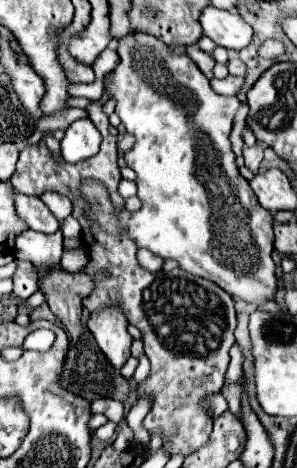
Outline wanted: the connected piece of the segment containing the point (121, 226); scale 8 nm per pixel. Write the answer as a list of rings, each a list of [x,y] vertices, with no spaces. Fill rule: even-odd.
[[[131,32],[121,38],[117,52],[121,62],[113,70],[113,78],[107,82],[105,90],[117,100],[115,112],[123,126],[137,138],[133,150],[125,154],[125,162],[137,174],[137,196],[143,206],[137,212],[126,209],[117,212],[106,186],[97,180],[85,179],[81,182],[81,192],[83,200],[89,204],[87,218],[95,220],[107,234],[125,234],[137,248],[147,248],[161,258],[177,260],[185,272],[215,282],[233,298],[251,302],[257,308],[275,300],[277,266],[271,258],[273,216],[259,204],[249,182],[239,174],[229,142],[233,116],[241,106],[239,100],[235,96],[217,94],[189,56],[171,54],[169,46],[143,32]]]

